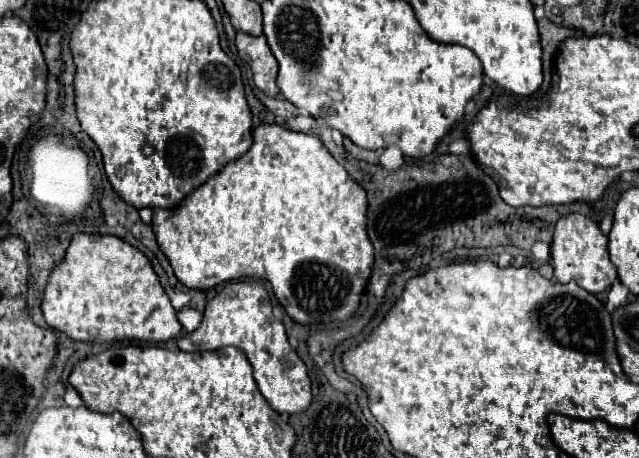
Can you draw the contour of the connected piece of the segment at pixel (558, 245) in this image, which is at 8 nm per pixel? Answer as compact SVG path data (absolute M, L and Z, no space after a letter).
M569 213L557 221L551 241L551 265L555 269L557 281L575 281L589 293L601 293L609 289L611 283L617 279L617 271L607 253L607 235L599 229L595 221L581 213Z

